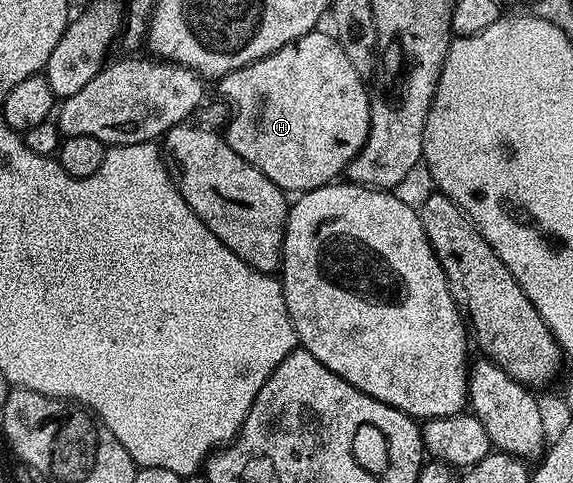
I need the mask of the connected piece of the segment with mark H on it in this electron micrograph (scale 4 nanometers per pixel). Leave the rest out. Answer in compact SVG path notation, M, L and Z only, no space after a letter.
M315 29L304 37L276 49L276 53L266 55L254 63L249 63L247 67L241 67L238 71L222 76L220 80L222 95L226 98L227 105L230 106L230 124L227 125L226 131L224 130L224 138L228 145L232 145L232 149L236 149L236 153L240 153L240 157L244 157L244 161L256 165L256 169L260 169L260 173L264 173L264 177L271 179L283 191L301 193L322 187L325 183L335 182L345 172L346 166L362 152L362 146L368 137L370 128L370 95L368 90L366 91L365 85L367 84L364 82L364 78L352 69L352 63L348 61L344 49L338 44L335 36L330 33L325 35L322 29Z

